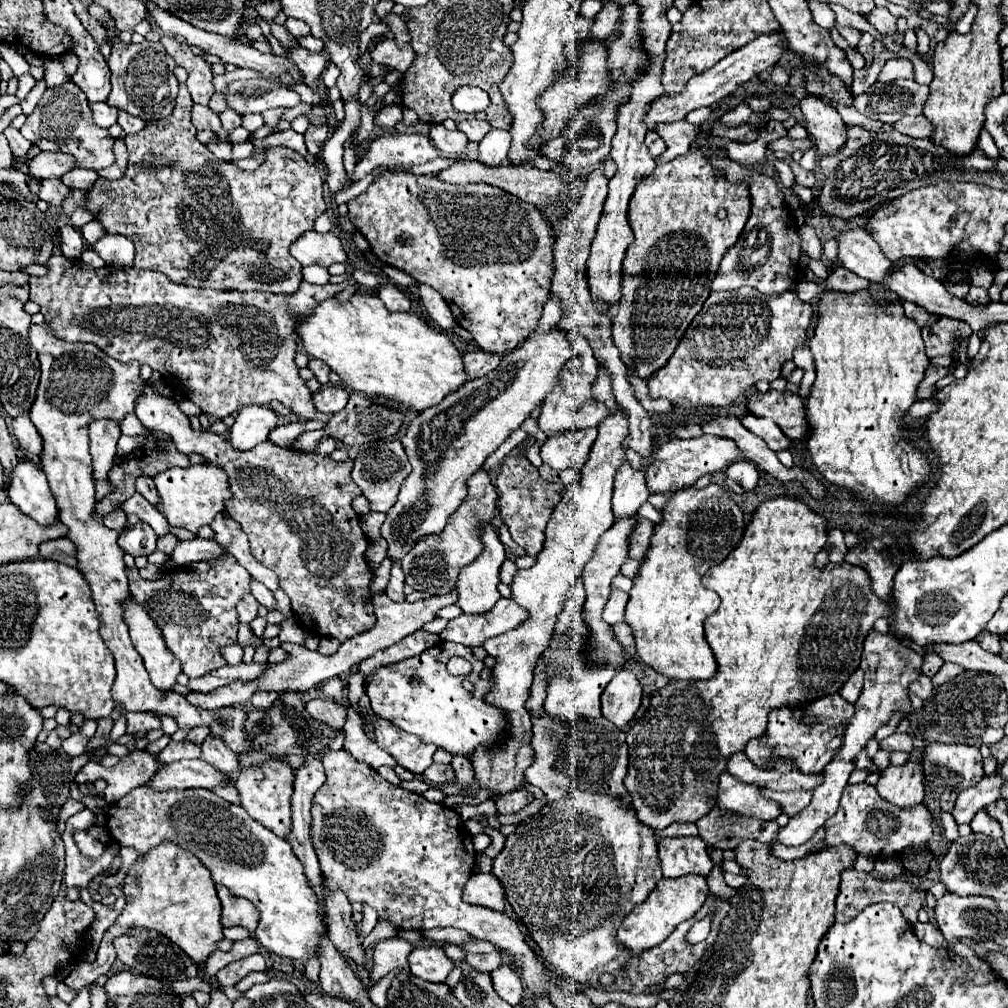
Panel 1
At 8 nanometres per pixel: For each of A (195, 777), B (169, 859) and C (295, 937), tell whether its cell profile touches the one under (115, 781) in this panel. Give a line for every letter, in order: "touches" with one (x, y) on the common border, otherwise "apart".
A: touches (152, 774)
B: apart
C: touches (127, 793)

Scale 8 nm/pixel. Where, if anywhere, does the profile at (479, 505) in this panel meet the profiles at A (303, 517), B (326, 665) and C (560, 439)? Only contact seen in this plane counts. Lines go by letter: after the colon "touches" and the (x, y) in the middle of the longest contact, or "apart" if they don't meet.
A: apart
B: touches (444, 593)
C: apart

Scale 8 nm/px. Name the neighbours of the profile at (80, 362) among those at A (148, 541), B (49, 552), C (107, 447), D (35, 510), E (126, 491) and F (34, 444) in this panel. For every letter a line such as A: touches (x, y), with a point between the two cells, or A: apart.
A: touches (119, 545)
B: touches (75, 548)
C: touches (89, 449)
D: touches (49, 488)
E: touches (95, 512)
F: touches (37, 432)

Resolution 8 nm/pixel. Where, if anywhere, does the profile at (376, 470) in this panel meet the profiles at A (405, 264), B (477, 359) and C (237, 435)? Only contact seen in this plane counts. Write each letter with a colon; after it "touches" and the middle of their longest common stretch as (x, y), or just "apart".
A: apart
B: apart
C: apart

